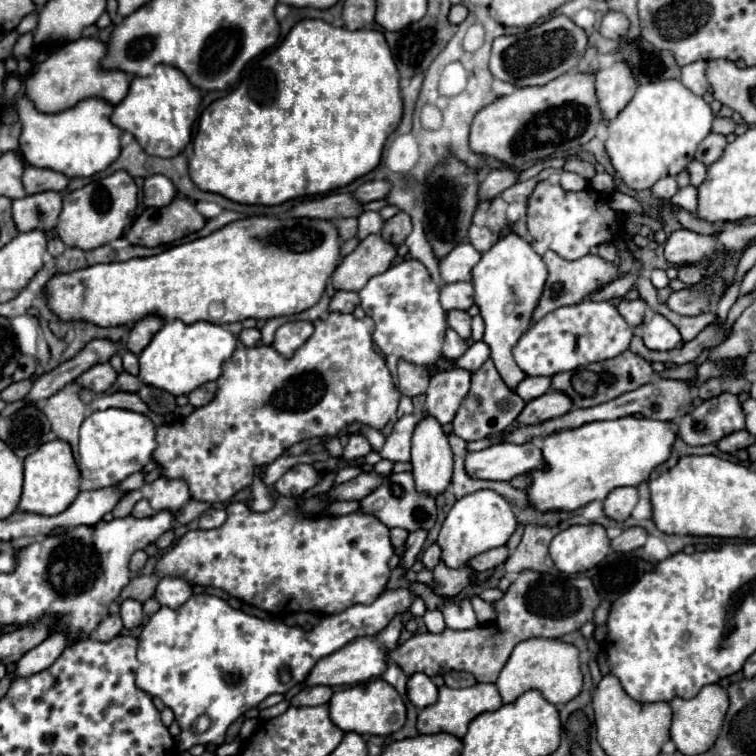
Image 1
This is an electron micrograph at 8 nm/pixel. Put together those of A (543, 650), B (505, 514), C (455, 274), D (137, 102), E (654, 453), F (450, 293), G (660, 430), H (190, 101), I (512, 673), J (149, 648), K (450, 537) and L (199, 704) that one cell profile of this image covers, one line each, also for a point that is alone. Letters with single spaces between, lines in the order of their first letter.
A I
B K
C
D H
E G
F
J L

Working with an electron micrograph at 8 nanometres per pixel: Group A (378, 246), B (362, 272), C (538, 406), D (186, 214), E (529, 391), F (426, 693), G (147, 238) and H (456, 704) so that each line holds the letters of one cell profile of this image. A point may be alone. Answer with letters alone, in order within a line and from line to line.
A B
C
D G
E
F
H

